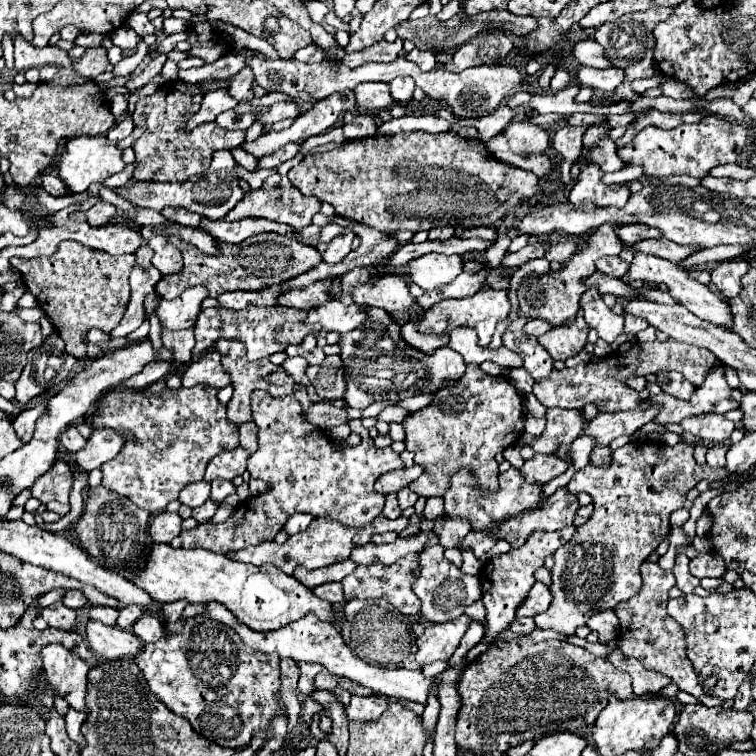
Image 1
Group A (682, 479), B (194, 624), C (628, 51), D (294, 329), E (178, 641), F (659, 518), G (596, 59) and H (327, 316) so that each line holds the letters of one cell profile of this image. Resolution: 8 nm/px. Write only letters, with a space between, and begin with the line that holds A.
A F
B E
C
D
G
H

